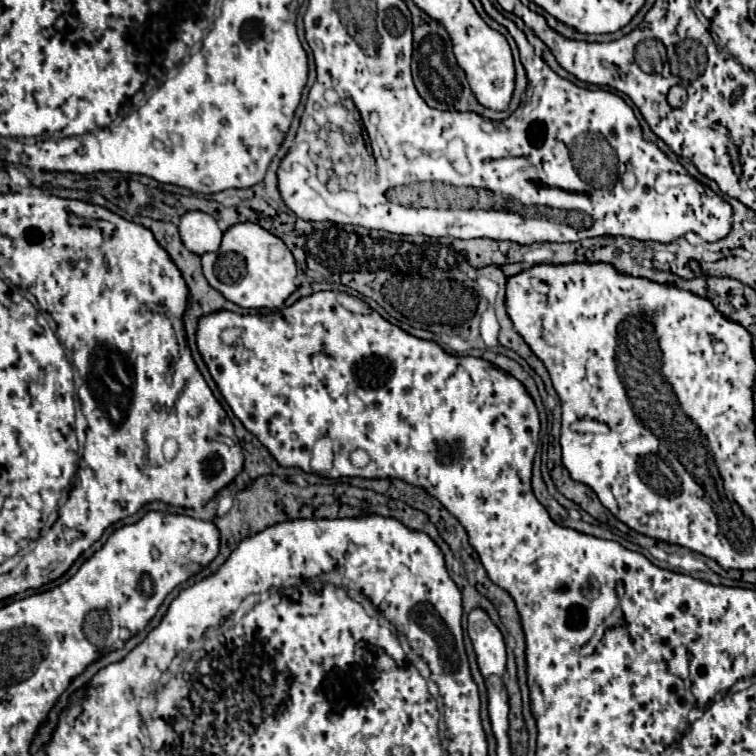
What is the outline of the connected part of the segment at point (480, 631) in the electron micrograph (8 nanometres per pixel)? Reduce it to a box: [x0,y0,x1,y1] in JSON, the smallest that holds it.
[468,608,506,669]

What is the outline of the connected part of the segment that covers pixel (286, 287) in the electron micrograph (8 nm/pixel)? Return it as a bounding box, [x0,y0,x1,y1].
[202,222,296,308]

